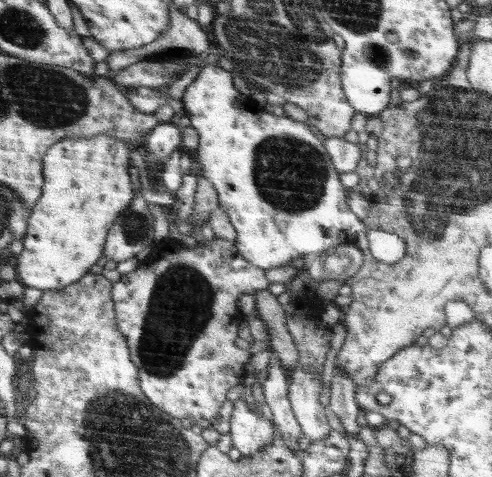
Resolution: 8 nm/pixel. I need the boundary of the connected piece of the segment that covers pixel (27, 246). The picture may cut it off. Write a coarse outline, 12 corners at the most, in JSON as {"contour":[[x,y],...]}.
{"contour":[[67,138],[43,158],[15,267],[62,290],[134,200],[130,144]]}

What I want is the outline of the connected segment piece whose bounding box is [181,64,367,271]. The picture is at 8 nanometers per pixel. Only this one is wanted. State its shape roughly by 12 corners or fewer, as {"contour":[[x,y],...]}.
{"contour":[[202,66],[193,157],[265,271],[367,228],[306,124]]}

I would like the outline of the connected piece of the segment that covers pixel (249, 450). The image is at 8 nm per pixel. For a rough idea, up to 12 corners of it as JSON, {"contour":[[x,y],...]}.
{"contour":[[234,403],[229,436],[242,457],[274,441],[262,412]]}

